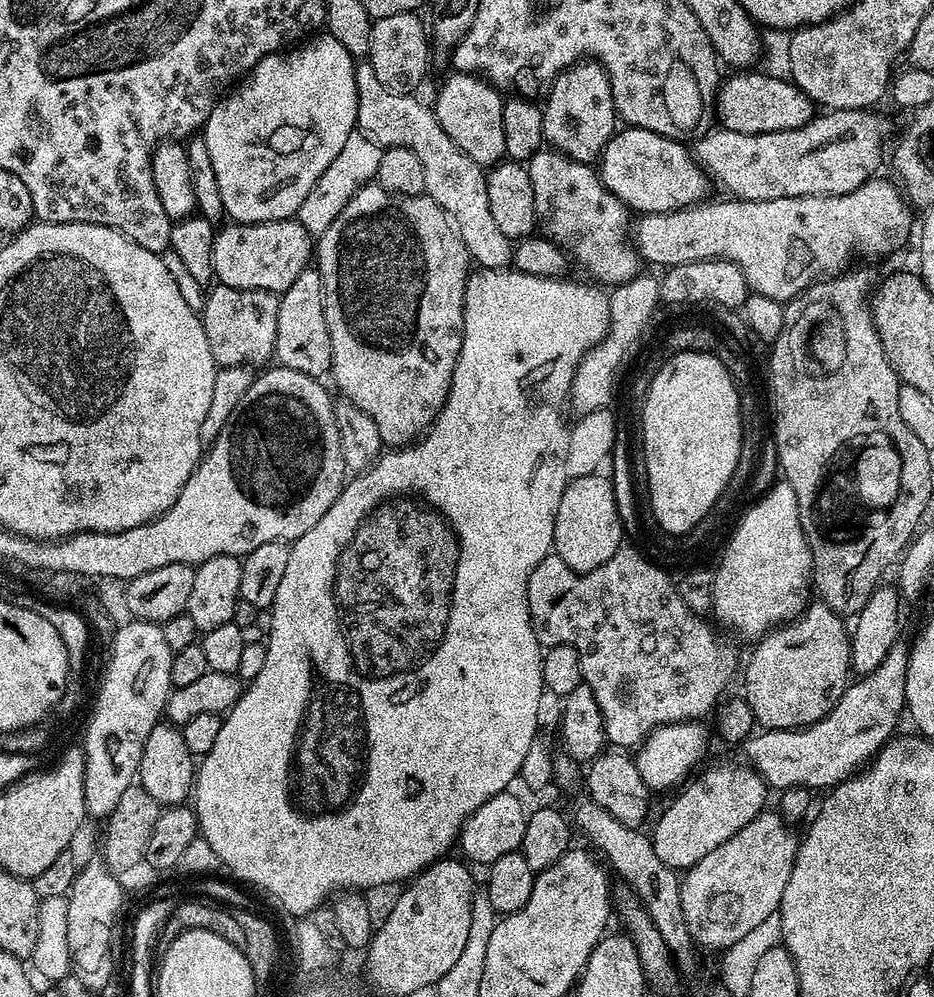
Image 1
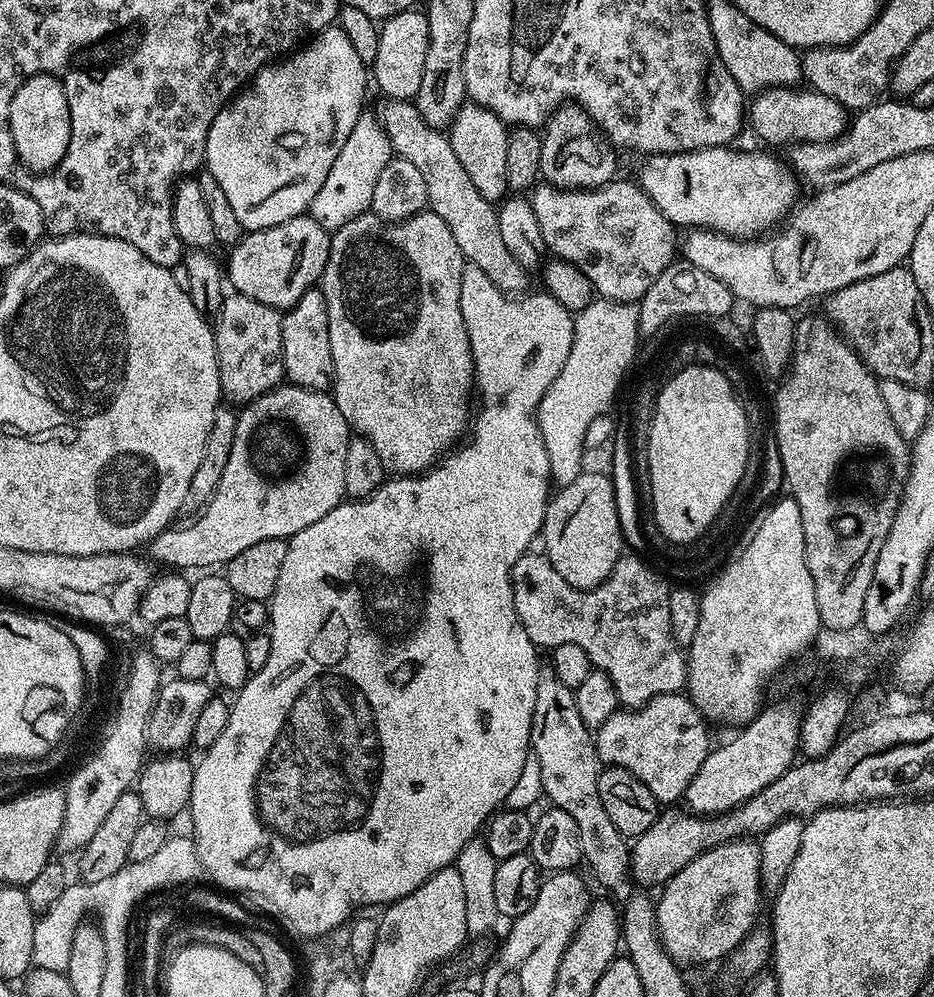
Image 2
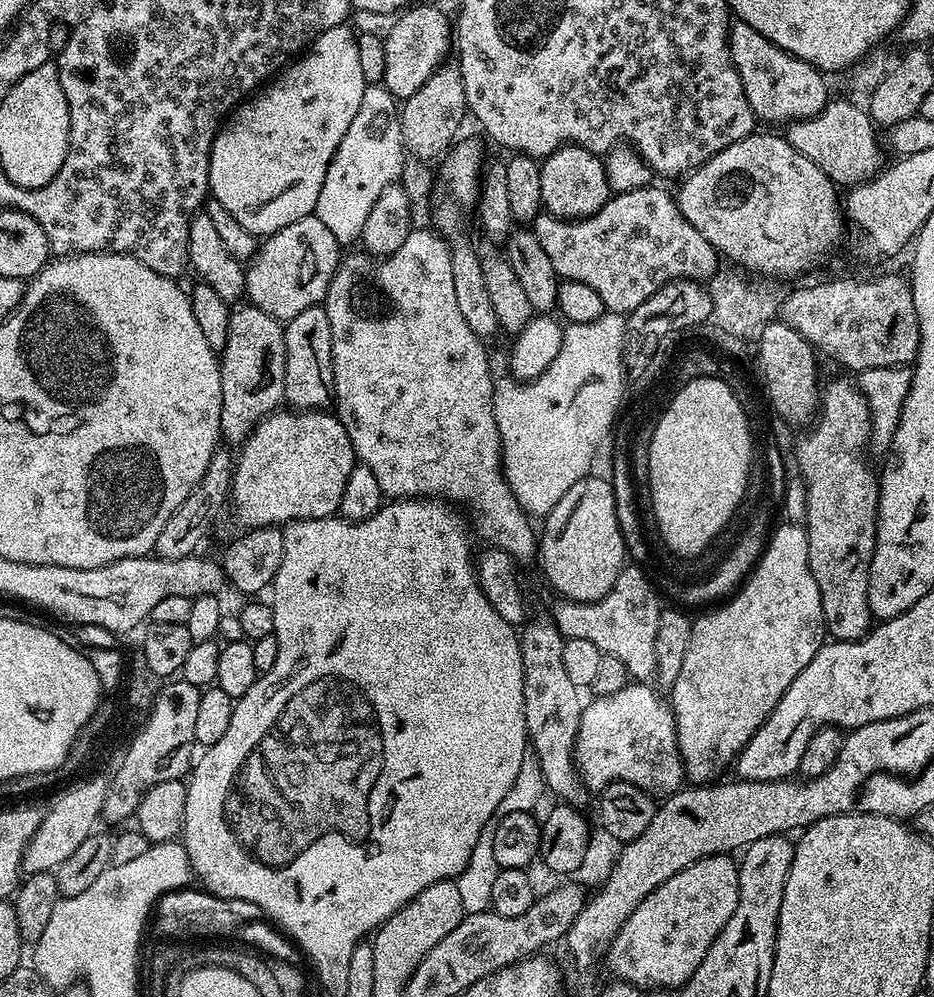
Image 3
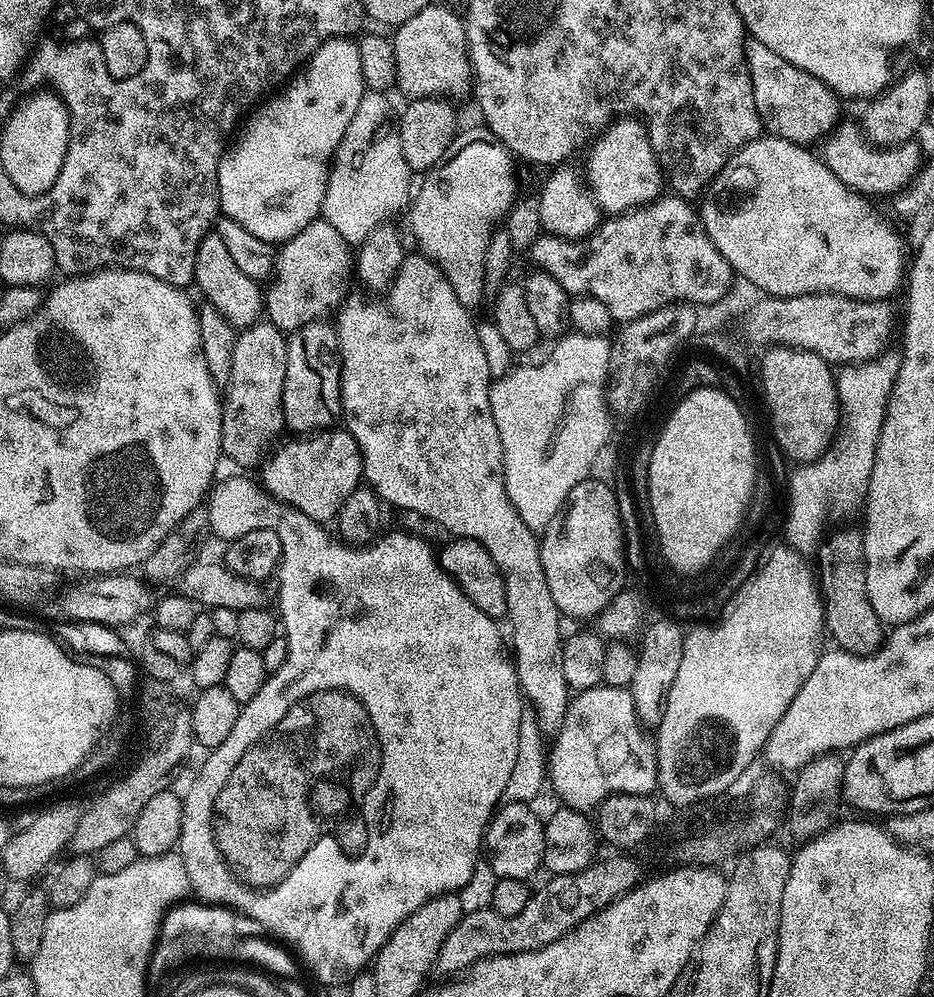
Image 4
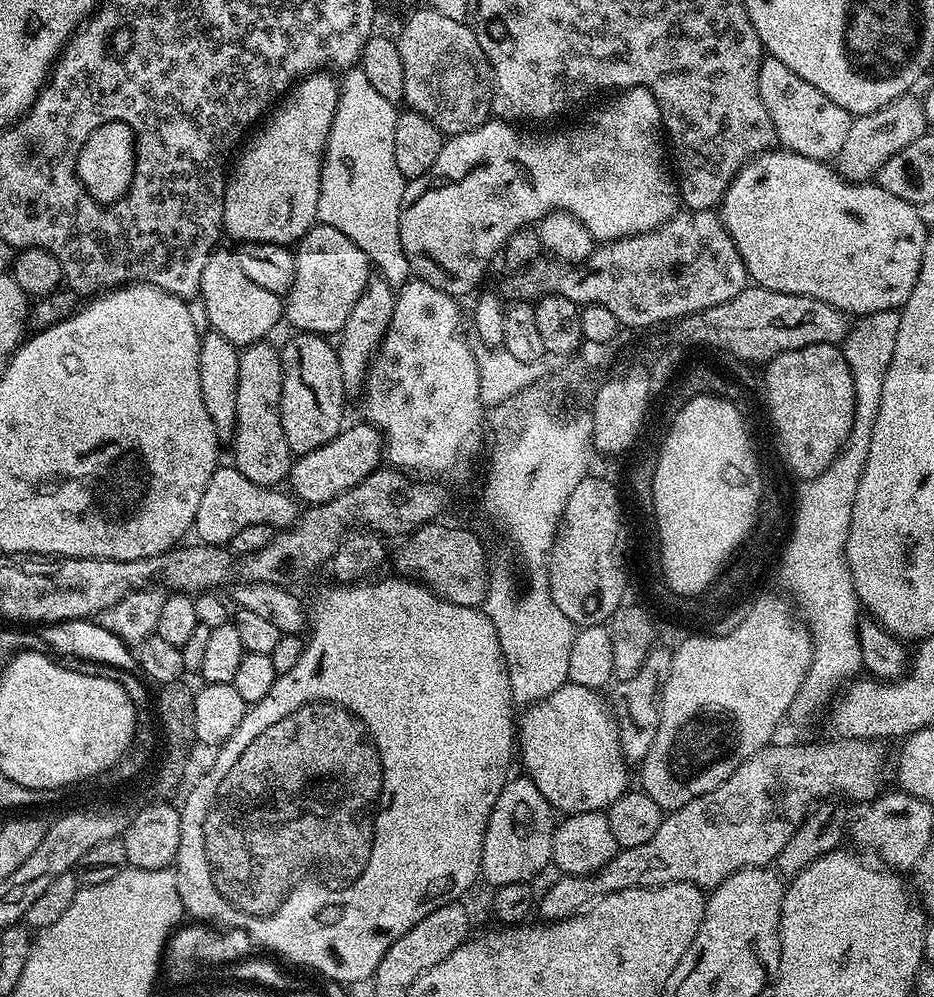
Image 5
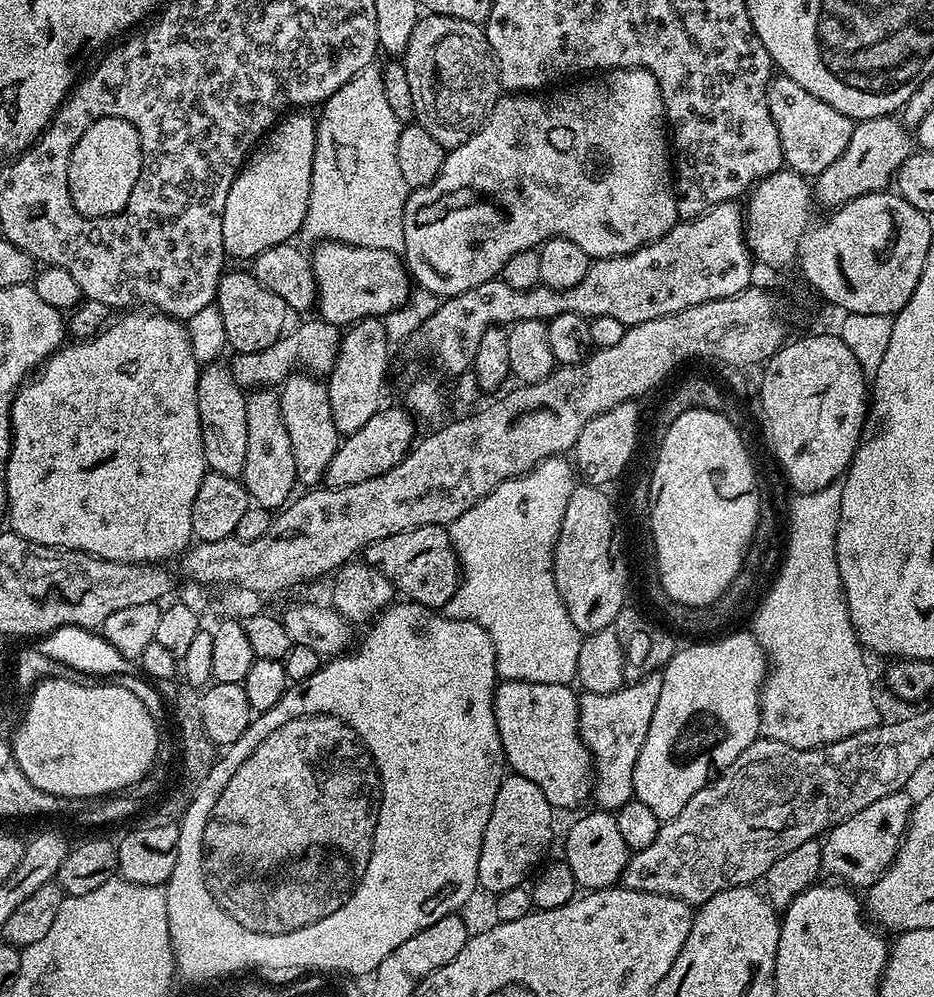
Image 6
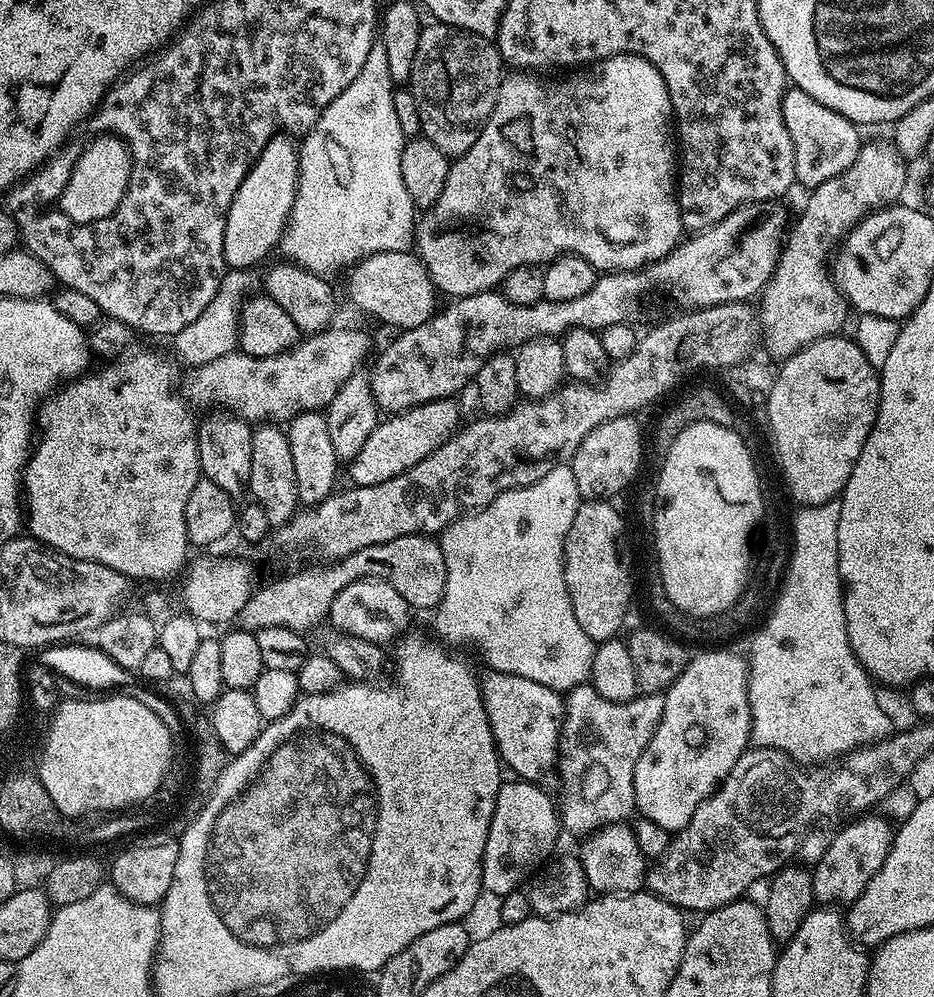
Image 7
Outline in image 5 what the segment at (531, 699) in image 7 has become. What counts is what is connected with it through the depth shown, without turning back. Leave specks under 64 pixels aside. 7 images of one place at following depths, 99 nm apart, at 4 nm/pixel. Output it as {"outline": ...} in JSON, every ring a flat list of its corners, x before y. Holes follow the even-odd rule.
{"outline":[[571,682,561,688,552,688,546,698,523,709,524,717,518,720,518,760,524,763,523,771,538,786,542,798,560,814,577,812,604,812,624,792,629,791,629,765,620,753,620,739,616,720,607,699,599,691]]}

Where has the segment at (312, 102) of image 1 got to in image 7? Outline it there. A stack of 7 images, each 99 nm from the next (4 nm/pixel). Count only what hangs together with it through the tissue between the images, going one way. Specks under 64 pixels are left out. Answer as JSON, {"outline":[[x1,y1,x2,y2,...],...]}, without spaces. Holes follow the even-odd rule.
{"outline":[[277,134,266,142,262,154,252,164,246,178,238,186,234,198,230,202,230,210,226,218,226,234,222,238,224,262,232,270,250,270,254,264,263,258,271,248,275,249,288,225,288,215,292,212,294,198,296,197,296,179,300,172,300,158,297,145,291,144,289,137]]}

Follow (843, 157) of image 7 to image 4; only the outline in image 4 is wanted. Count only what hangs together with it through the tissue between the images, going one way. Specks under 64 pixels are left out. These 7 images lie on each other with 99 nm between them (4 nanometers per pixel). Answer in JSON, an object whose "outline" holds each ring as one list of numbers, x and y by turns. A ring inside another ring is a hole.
{"outline":[[749,39,745,43,744,56,748,59,750,82,754,86,754,106,758,106,760,122,765,133,778,138,786,138,786,142,812,146,815,145,815,140,823,141,832,129,841,123,841,97,832,92,830,86,826,86,826,82,814,78,814,74,806,74,806,70,798,70,798,66,794,66,794,62,786,62,786,58,774,54,774,50,770,50,770,46,762,46,762,42,757,40]]}

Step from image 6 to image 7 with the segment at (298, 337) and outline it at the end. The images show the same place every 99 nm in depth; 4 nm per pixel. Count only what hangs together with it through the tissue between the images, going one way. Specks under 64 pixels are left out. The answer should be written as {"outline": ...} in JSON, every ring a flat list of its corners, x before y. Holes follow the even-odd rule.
{"outline":[[325,328,323,332,305,335,300,343,289,352,274,354,266,358,251,356,242,351,231,352,222,358,214,358,205,364,197,364,184,380,182,396,189,405,197,404,204,410,223,410,241,420,249,422,287,422,299,412,318,412,328,407,328,403,342,390,344,383,357,375,360,363,368,356,368,336,360,328]]}

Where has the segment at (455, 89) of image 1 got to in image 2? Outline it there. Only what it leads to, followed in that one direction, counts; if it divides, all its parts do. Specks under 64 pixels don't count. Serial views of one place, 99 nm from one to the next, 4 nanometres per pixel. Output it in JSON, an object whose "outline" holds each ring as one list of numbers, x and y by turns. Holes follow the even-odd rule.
{"outline":[[471,102,461,105,446,129,450,146,458,162,462,162,470,182,474,182,474,190,478,190,482,198,491,202,505,199,510,192,506,182,506,142,509,131,509,125,503,124,489,108]]}

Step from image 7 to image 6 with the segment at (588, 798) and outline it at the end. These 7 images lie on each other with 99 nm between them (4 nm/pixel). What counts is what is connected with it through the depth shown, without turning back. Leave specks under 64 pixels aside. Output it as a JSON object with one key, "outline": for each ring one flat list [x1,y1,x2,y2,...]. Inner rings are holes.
{"outline":[[652,672,638,682,625,683,614,694,584,692,579,697,580,737,592,755,592,796,601,809,615,810,633,799,634,762,638,762,642,742,646,742,646,730,650,730,650,718,654,718,658,694,662,694,662,675]]}

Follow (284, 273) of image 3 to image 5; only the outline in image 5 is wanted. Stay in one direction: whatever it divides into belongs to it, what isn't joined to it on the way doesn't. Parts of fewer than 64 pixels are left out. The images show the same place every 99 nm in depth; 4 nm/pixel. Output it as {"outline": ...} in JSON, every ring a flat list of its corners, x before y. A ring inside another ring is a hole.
{"outline":[[315,223,303,238,295,245,296,261,294,262,294,286,290,286,284,304,284,316,293,324,296,332,314,332,317,334,338,334,346,326,346,318,350,310,354,310,354,302,362,298,369,280,373,279,374,268,368,256,342,230,334,230,334,226]]}

